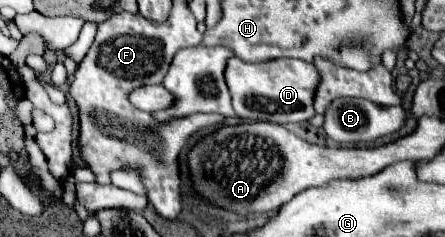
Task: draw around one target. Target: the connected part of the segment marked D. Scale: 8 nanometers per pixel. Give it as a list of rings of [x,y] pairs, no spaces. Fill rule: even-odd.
[[[229,58],[225,68],[225,82],[233,98],[233,110],[241,118],[263,120],[263,122],[305,122],[313,112],[313,92],[319,74],[313,64],[297,58],[275,58],[267,62],[243,62],[239,58]]]

